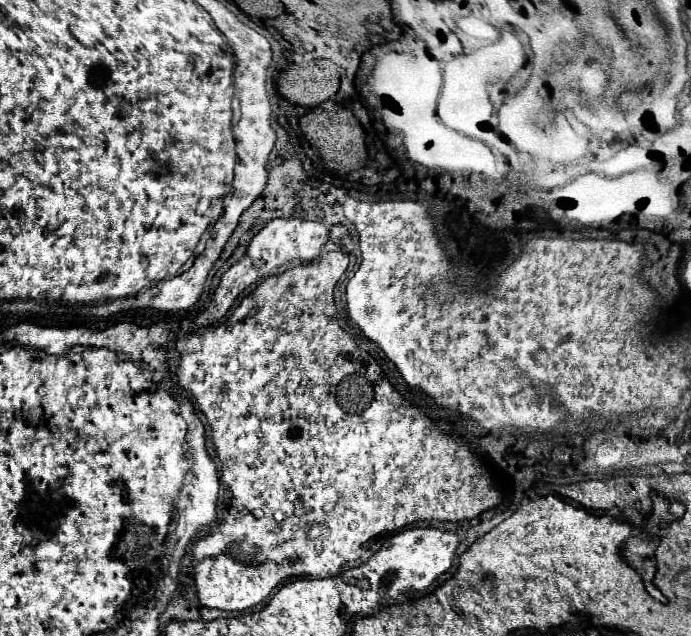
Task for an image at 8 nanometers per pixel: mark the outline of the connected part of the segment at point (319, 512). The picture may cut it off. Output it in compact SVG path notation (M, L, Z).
M326 252L320 258L312 260L310 264L302 264L282 274L268 276L264 282L256 286L252 294L240 300L240 304L234 308L228 320L204 332L200 330L200 332L194 332L194 334L188 334L176 340L174 348L180 354L180 362L176 370L178 384L194 396L200 412L206 416L212 428L212 442L222 462L224 482L230 482L230 486L242 486L242 490L246 490L246 494L254 498L254 506L258 506L258 510L290 510L290 514L294 514L294 518L286 518L284 522L270 520L270 514L264 514L262 518L252 518L252 516L250 518L228 518L220 522L218 528L210 536L204 536L194 544L194 550L192 550L194 572L196 572L194 584L196 584L196 594L198 594L200 604L206 608L242 612L246 608L252 608L264 602L280 582L292 576L326 578L326 576L336 576L344 572L346 568L363 564L380 549L380 547L373 547L372 552L372 548L366 547L369 540L378 538L378 536L392 534L408 524L422 522L422 520L452 520L452 522L470 520L500 504L500 490L494 486L492 476L480 464L480 460L470 452L470 448L466 444L456 442L450 436L444 436L420 408L408 404L394 390L390 380L382 374L378 362L368 352L360 350L358 344L352 340L352 336L338 326L336 308L334 308L334 286L346 268L348 268L346 254Z

